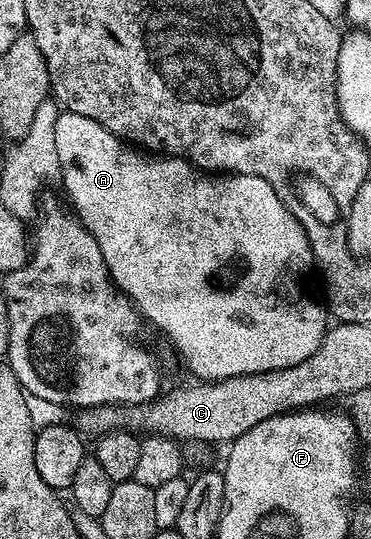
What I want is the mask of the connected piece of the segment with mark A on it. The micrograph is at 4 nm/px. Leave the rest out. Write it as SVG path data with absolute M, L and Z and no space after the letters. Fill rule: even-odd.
M63 110L56 116L54 139L63 186L71 197L70 205L93 236L93 240L97 240L97 248L101 248L101 256L111 273L111 281L131 299L135 309L146 321L148 318L171 337L172 344L179 349L184 364L196 374L196 379L220 382L223 378L242 374L260 374L289 368L293 364L301 364L301 360L309 360L309 356L317 352L321 340L329 329L329 321L327 322L329 314L320 303L320 307L315 303L315 298L311 295L311 274L313 278L316 273L313 248L307 235L306 225L302 221L299 223L291 215L290 208L283 203L282 196L274 190L276 187L272 182L256 174L208 172L179 156L152 156L124 142L113 132L109 132L109 128L101 128L97 120L89 120L89 116L77 116L77 112L68 110Z

